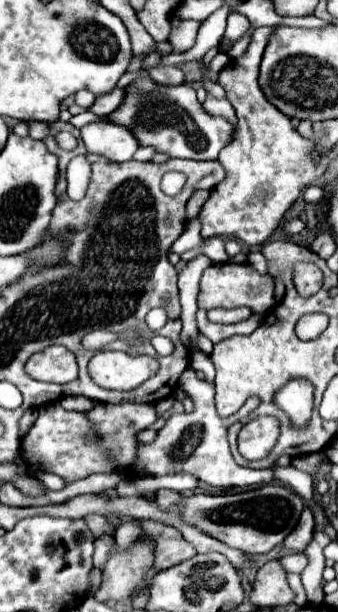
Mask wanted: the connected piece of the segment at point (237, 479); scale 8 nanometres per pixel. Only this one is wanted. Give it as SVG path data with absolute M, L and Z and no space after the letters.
M189 367L181 379L179 387L193 399L193 411L191 413L181 413L181 415L171 415L163 429L159 431L157 439L153 443L141 443L137 461L135 465L149 465L147 475L167 475L167 473L177 473L177 471L187 471L195 475L197 479L225 489L225 487L251 487L251 485L265 485L273 481L273 471L271 469L249 469L249 467L239 467L229 451L227 443L227 429L243 421L257 405L259 399L251 397L235 415L231 417L219 417L215 411L213 395L215 395L215 385L209 381L197 381L195 371Z

